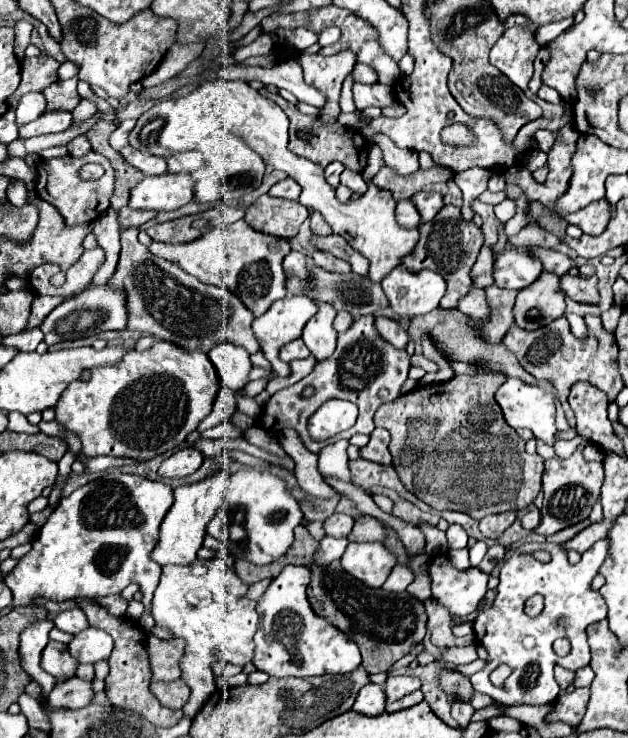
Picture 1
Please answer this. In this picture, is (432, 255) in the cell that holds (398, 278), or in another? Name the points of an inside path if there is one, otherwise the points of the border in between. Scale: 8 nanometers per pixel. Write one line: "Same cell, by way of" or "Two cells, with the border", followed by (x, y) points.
Two cells, with the border (403, 264), (412, 272), (430, 269), (442, 275), (447, 284), (447, 292), (438, 308)

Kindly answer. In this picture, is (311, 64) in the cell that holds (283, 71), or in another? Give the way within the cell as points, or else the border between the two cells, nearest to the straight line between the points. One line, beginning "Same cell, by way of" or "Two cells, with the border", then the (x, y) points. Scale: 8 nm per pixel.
Two cells, with the border (282, 59), (296, 61), (302, 67), (304, 82), (315, 86), (320, 92), (323, 92), (323, 95), (327, 98), (327, 104), (322, 109)

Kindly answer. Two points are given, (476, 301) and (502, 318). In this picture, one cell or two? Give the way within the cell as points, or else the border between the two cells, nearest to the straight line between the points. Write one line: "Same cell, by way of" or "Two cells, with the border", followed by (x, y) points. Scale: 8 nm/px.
Two cells, with the border (479, 323), (486, 323), (487, 321), (490, 321), (491, 318), (491, 308), (487, 299), (485, 289)

